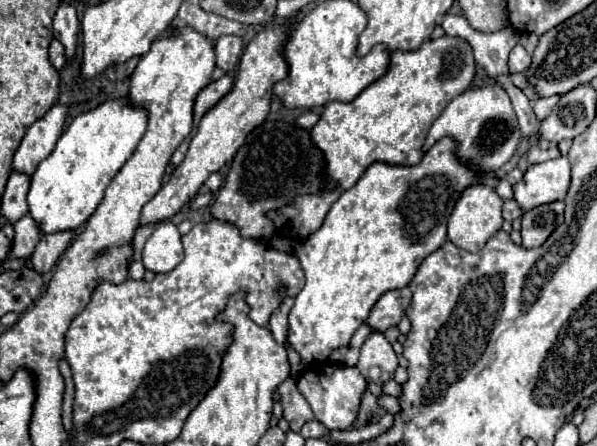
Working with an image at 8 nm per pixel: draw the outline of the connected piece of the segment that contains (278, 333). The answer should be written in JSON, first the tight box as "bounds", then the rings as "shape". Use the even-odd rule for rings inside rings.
{"bounds":[269,297,293,345],"shape":[[[287,297],[287,299],[281,303],[281,307],[279,307],[277,311],[273,311],[273,315],[271,315],[269,331],[271,331],[273,339],[275,339],[277,343],[281,343],[281,345],[287,345],[287,343],[285,343],[285,331],[289,331],[287,315],[289,315],[291,307],[293,307],[293,299]]]}

